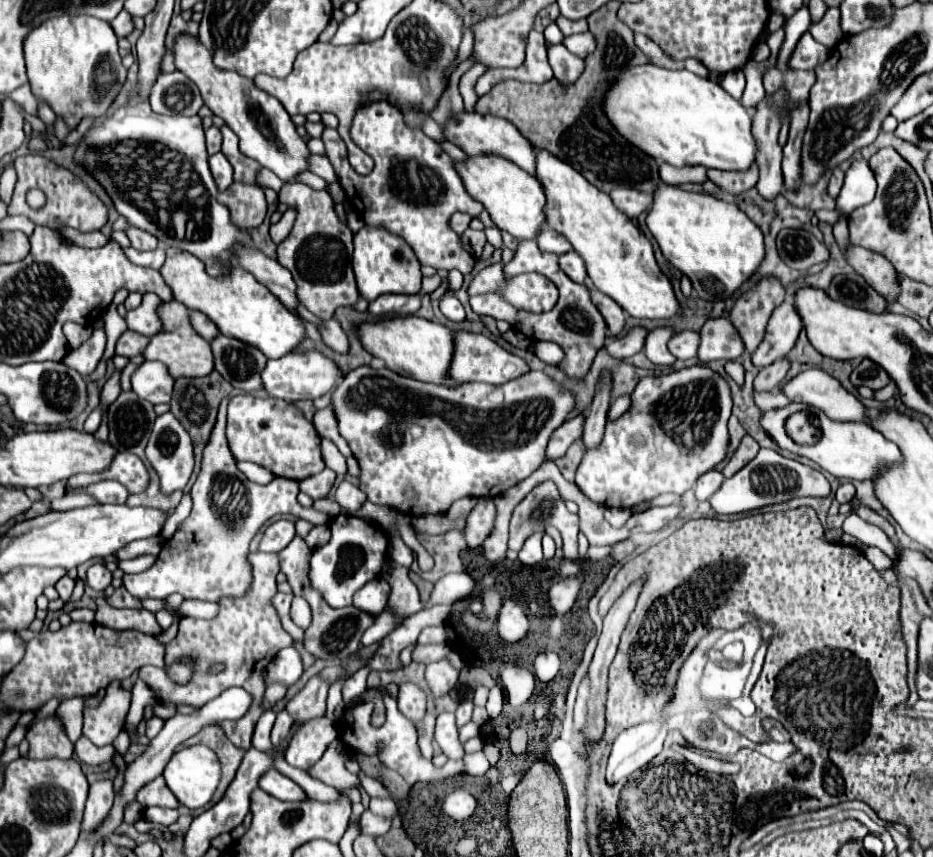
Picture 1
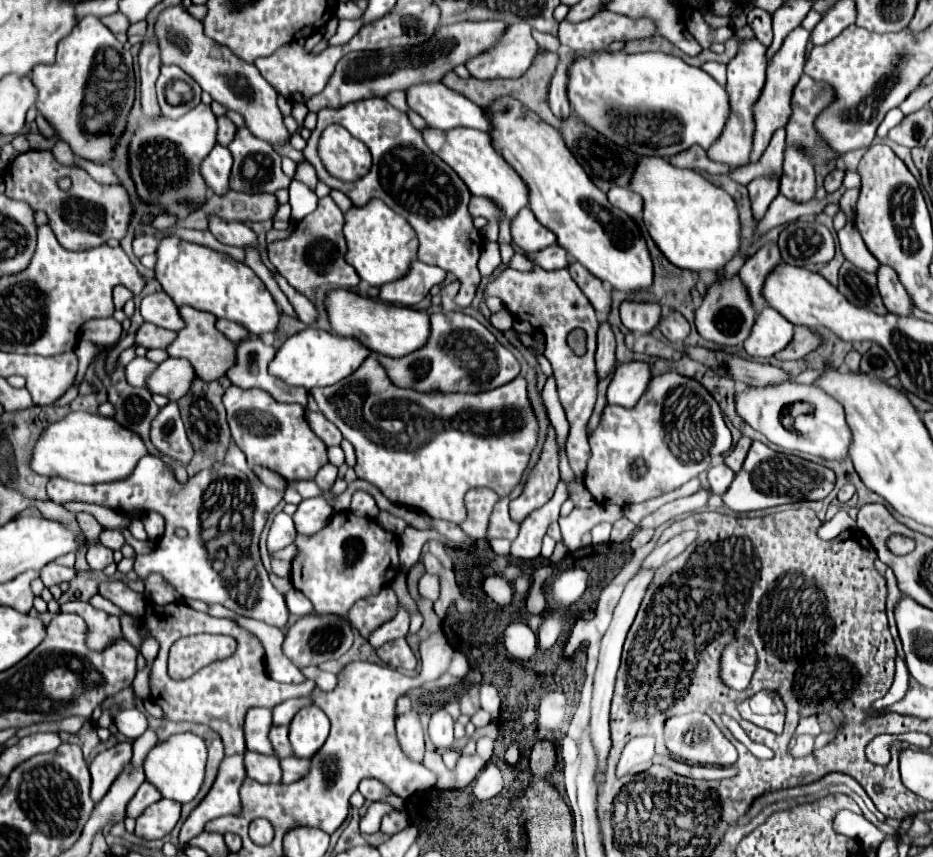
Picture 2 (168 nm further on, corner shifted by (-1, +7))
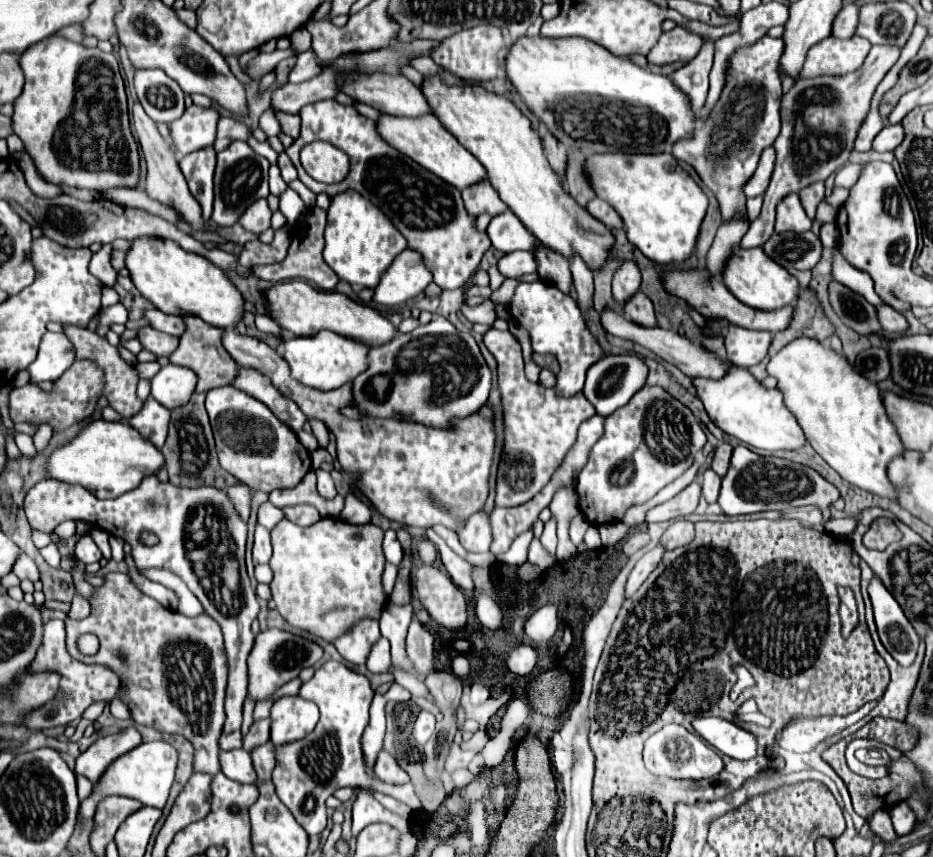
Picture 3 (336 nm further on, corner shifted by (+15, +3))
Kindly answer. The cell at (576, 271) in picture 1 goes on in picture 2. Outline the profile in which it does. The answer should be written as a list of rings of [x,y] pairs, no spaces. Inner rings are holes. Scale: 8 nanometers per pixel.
[[[558,244],[548,246],[544,250],[538,250],[534,254],[526,254],[528,260],[538,264],[544,270],[558,270],[558,268],[568,268],[568,254],[562,250]]]

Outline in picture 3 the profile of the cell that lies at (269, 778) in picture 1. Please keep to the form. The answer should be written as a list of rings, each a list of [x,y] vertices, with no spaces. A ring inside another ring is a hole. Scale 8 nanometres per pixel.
[[[230,750],[230,752],[220,752],[220,762],[222,762],[222,772],[236,782],[256,782],[256,770],[252,766],[252,758],[246,750]]]

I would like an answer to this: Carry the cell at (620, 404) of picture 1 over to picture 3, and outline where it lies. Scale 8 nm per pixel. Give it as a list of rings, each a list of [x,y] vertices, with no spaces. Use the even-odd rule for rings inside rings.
[[[620,354],[620,356],[606,356],[602,358],[600,362],[592,364],[588,374],[586,374],[586,384],[584,384],[584,396],[592,402],[592,406],[596,408],[596,414],[600,416],[608,416],[612,414],[614,410],[622,408],[624,404],[628,404],[628,400],[644,386],[646,382],[646,374],[648,374],[648,368],[646,364],[638,358],[638,356],[632,356],[632,354]],[[614,374],[622,374],[620,378],[614,376]],[[608,376],[614,376],[614,378],[608,378]],[[604,380],[610,380],[608,388],[602,390],[602,382]]]

